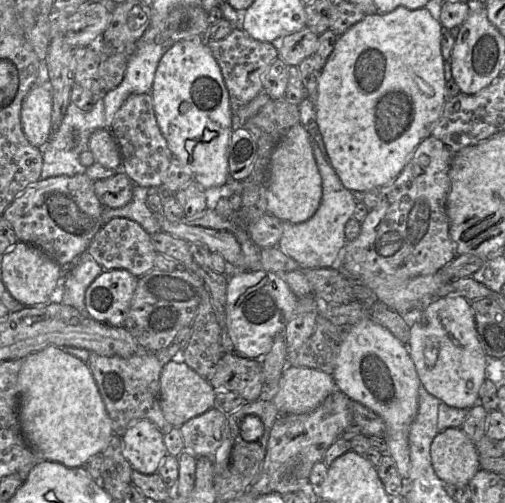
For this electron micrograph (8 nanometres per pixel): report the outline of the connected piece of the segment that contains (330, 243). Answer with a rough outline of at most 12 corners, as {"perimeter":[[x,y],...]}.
{"perimeter":[[327,158],[322,199],[305,222],[282,221],[278,248],[301,269],[335,268],[356,207]]}

